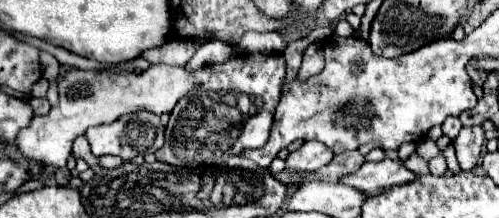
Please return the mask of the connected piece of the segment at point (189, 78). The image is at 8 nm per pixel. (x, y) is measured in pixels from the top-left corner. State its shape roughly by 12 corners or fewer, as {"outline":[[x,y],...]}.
{"outline":[[186,64],[142,74],[70,70],[60,102],[16,136],[20,154],[66,166],[90,126],[170,114],[194,88]]}

